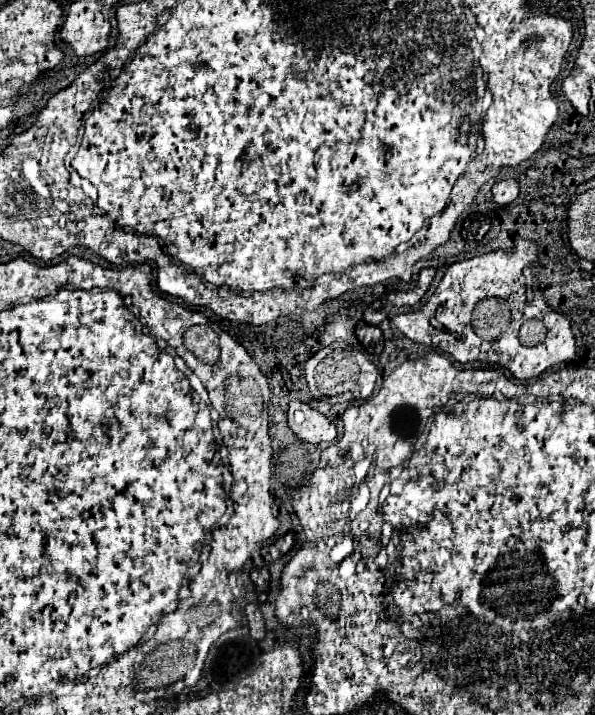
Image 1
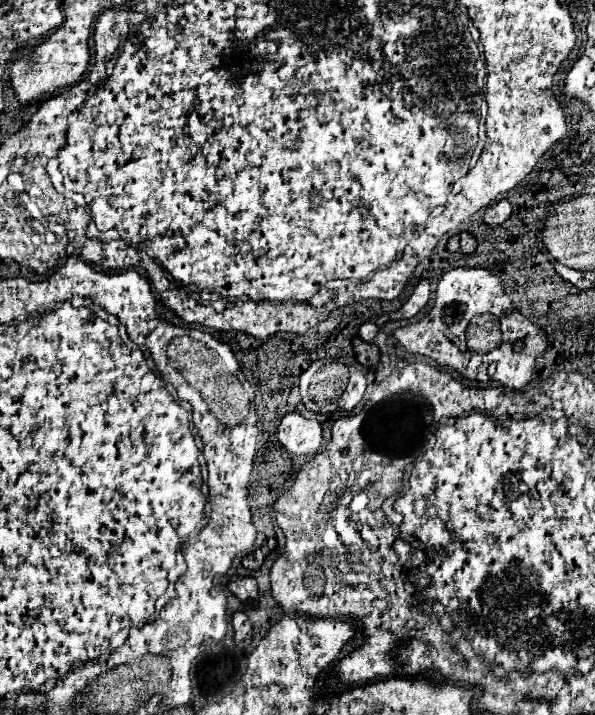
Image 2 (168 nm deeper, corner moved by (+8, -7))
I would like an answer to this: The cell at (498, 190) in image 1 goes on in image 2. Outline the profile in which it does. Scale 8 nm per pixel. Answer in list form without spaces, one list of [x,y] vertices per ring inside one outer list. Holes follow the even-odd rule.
[[[500,200],[496,204],[492,204],[486,214],[484,214],[484,222],[490,224],[490,226],[496,226],[496,224],[502,224],[512,212],[512,204],[508,200]]]

